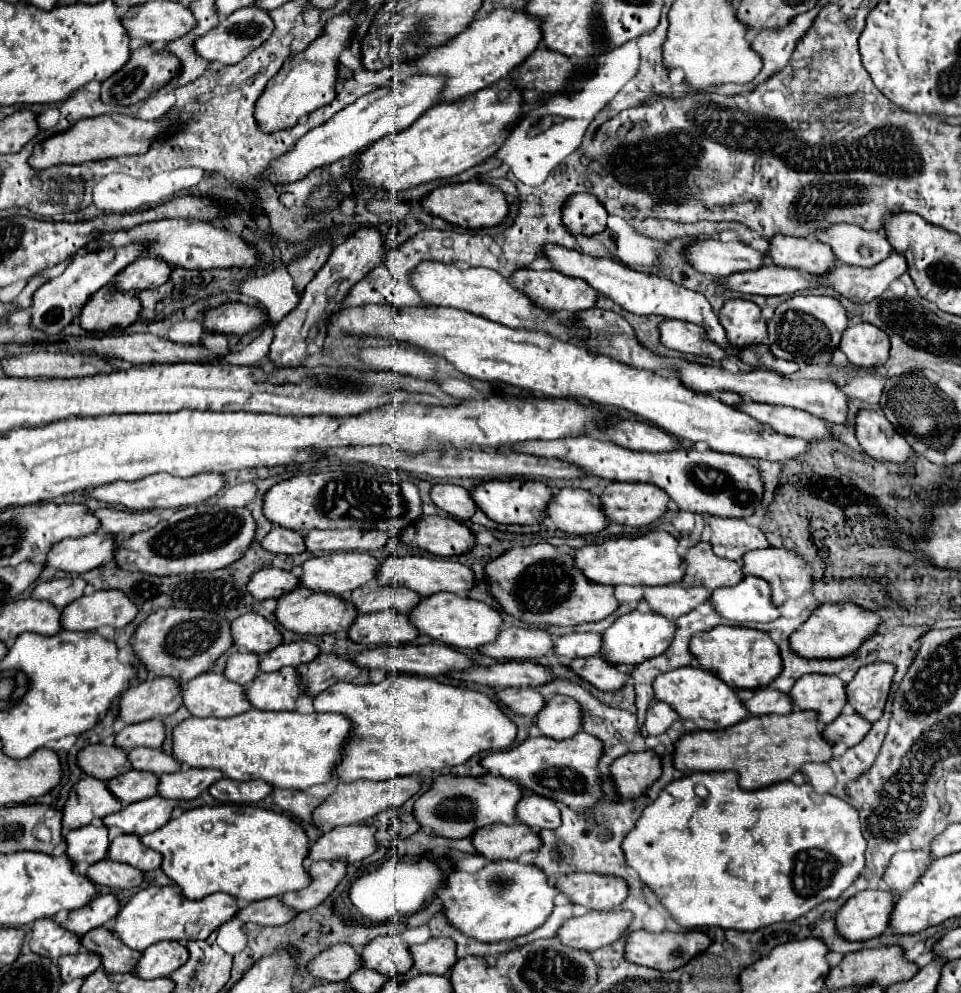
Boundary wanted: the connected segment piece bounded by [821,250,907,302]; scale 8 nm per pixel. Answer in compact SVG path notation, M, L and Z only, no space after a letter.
M893 250L889 258L871 268L841 264L837 266L837 270L833 270L833 274L827 274L827 278L821 280L821 286L831 286L841 296L853 302L871 302L881 296L889 288L889 284L905 272L907 260Z

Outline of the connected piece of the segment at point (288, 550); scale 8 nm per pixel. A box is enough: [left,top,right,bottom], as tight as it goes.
[261,526,305,554]

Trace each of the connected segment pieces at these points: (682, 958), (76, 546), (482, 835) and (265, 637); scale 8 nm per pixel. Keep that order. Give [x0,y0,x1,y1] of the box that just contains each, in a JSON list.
[[625,930,711,972],[45,532,115,572],[473,824,541,860],[231,612,283,654]]

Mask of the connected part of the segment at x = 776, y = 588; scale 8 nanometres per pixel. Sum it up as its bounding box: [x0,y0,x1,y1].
[743,550,809,606]

